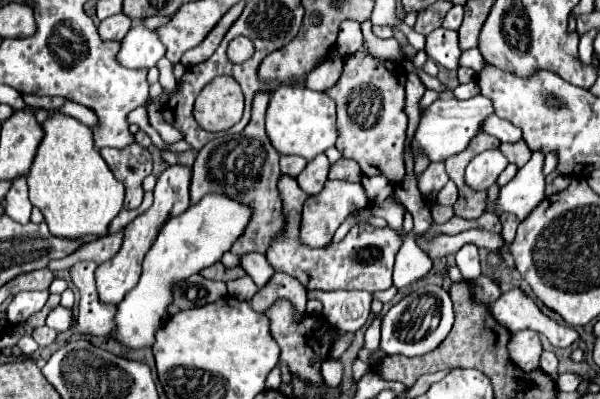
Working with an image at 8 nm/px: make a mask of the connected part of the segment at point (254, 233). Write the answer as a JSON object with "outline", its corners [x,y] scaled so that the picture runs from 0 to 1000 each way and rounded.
{"outline":[[[453,226],[427,231],[420,251],[420,296],[417,311],[397,341],[357,346],[350,351],[333,381],[330,401],[320,416],[320,461],[317,461],[317,511],[333,506],[340,486],[373,486],[393,506],[407,506],[420,516],[420,546],[407,576],[407,586],[387,612],[387,637],[410,637],[410,632],[443,632],[450,596],[473,571],[473,536],[463,491],[460,456],[467,446],[463,396],[467,386],[450,361],[443,326],[440,326],[440,281],[450,256]]]}

